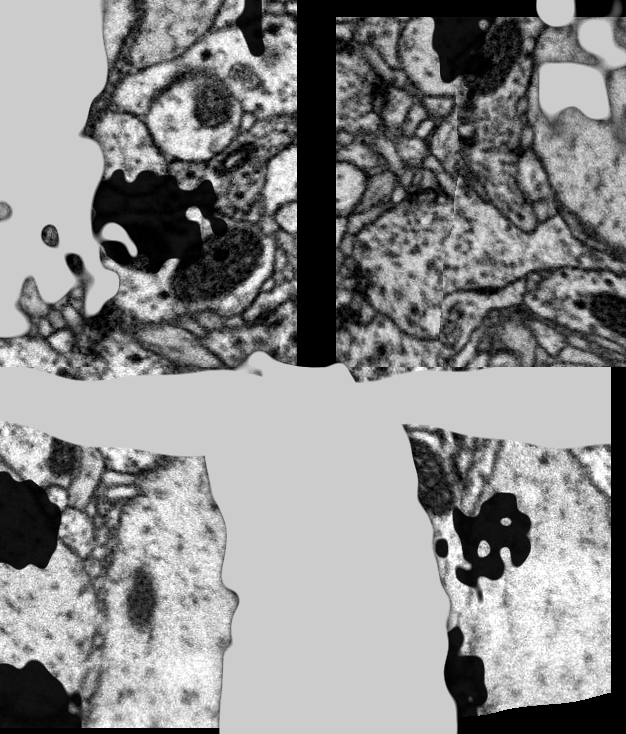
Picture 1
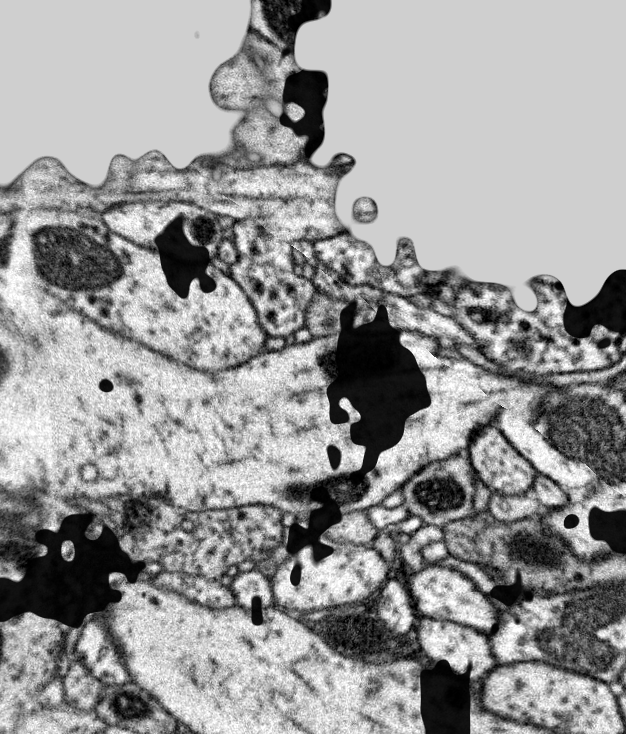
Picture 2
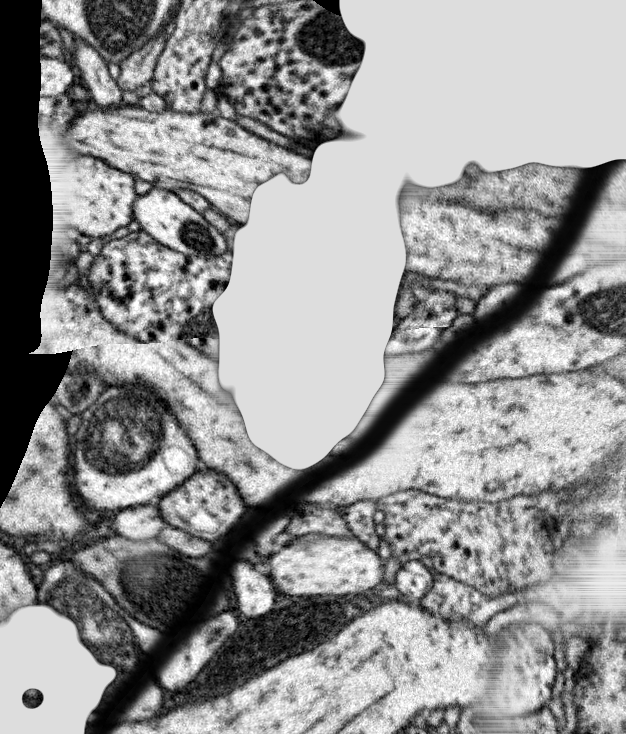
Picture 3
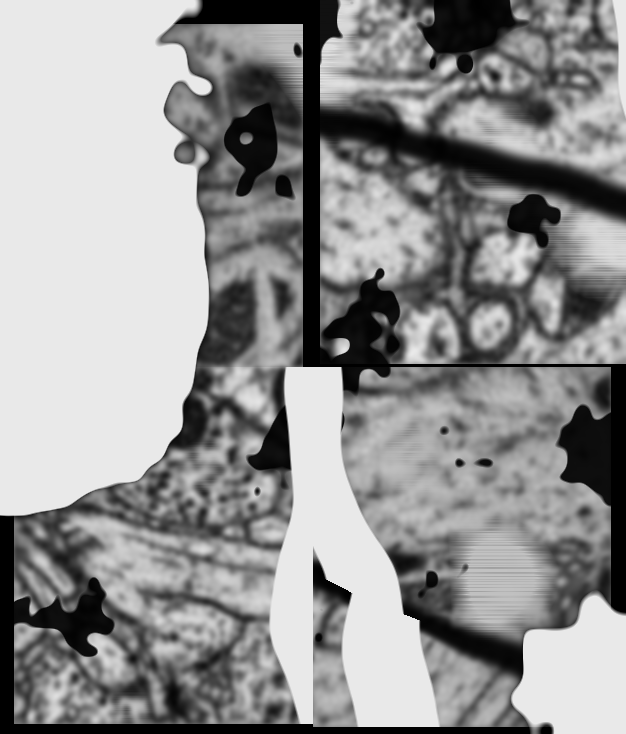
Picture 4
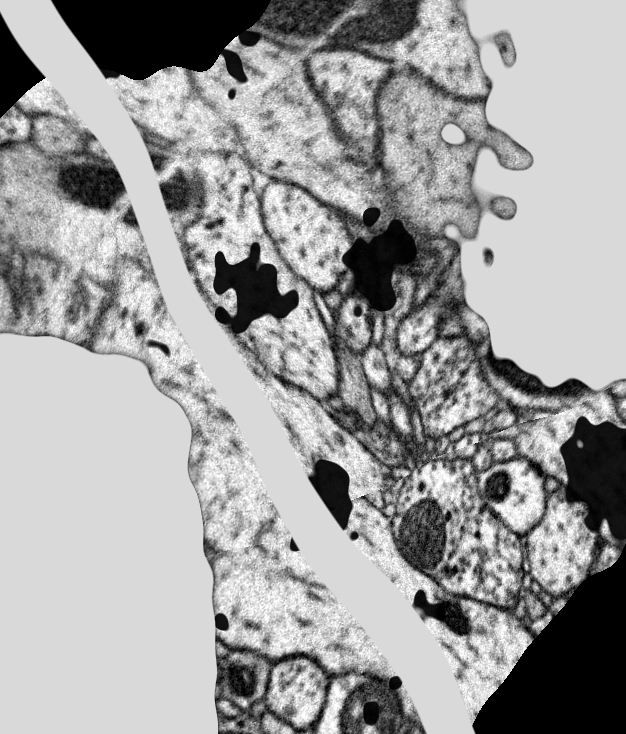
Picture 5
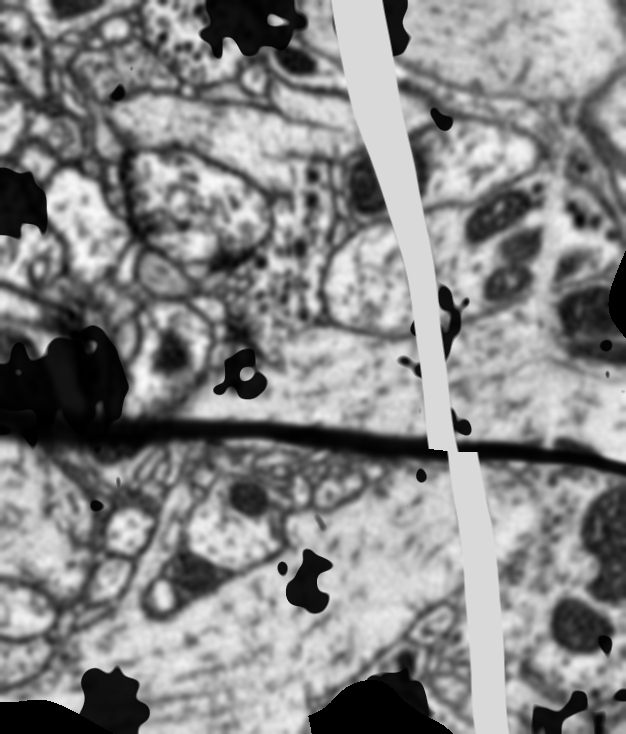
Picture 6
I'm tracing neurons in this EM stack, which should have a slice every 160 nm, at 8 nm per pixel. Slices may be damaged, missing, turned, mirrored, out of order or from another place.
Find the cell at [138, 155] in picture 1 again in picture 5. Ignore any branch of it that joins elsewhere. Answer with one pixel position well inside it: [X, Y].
[296, 690]

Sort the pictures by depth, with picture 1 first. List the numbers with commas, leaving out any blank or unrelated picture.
1, 6, 4, 2, 3, 5

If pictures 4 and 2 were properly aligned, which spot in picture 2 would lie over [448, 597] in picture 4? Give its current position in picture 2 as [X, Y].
[199, 526]

